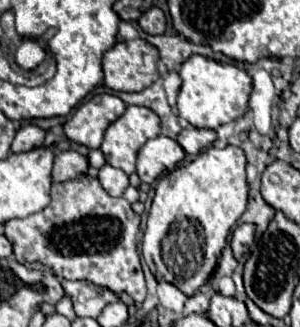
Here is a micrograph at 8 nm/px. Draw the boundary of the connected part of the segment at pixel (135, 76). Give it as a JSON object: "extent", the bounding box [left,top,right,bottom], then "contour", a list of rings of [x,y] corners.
{"extent":[103,39,159,91],"contour":[[[145,39],[119,41],[103,55],[105,85],[113,91],[143,91],[159,79],[159,51]]]}

